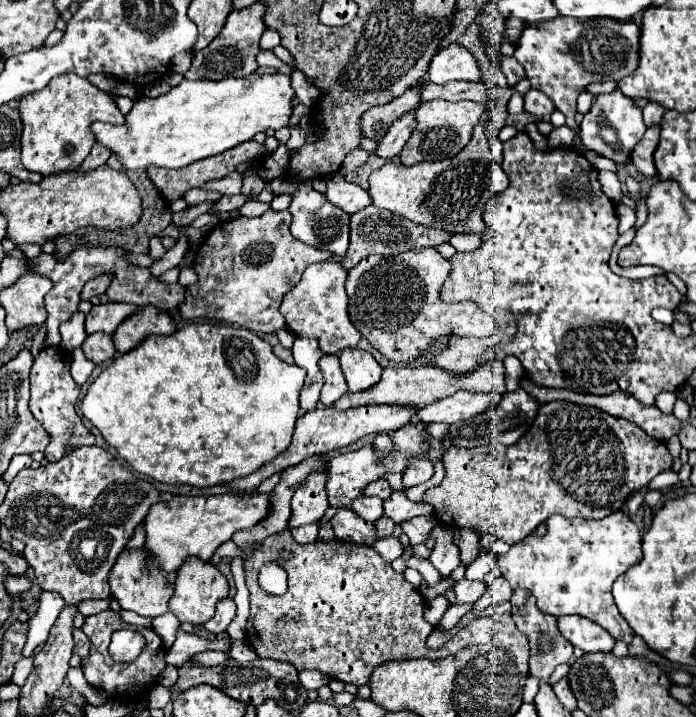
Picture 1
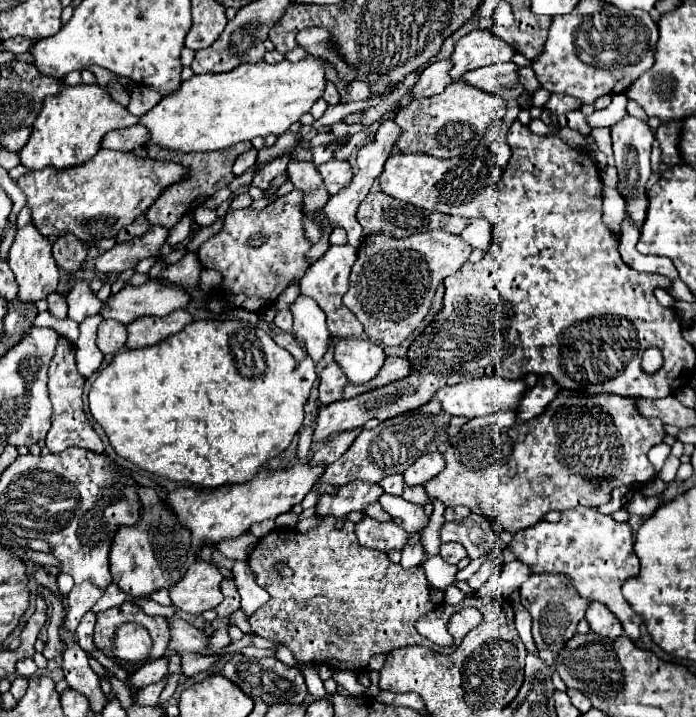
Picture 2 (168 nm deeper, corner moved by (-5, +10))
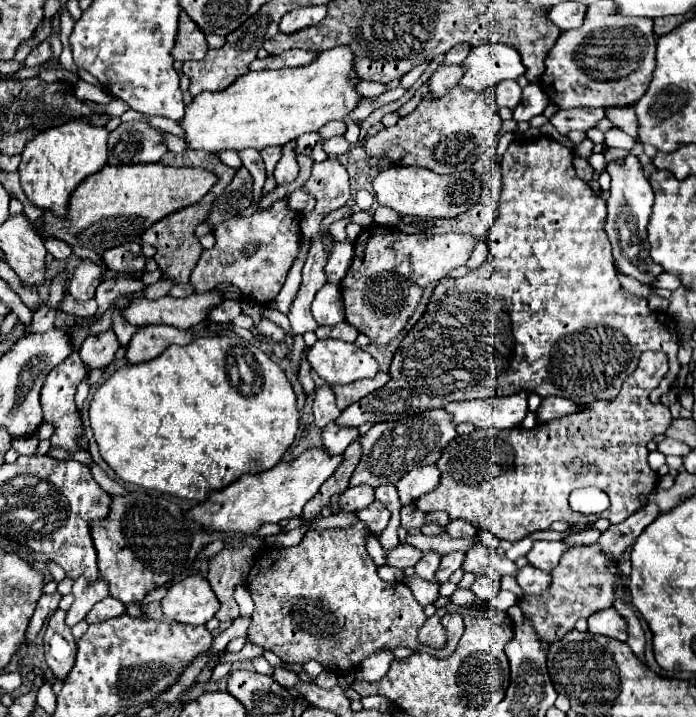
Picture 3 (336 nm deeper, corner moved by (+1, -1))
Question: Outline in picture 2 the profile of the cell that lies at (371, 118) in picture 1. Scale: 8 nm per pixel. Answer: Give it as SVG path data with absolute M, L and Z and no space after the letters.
M440 60L440 62L434 62L430 64L428 68L422 70L418 82L414 84L414 88L408 92L412 100L418 100L418 98L430 98L430 96L436 96L440 92L444 92L444 88L452 82L452 78L448 76L448 70L450 70L450 62L448 60Z

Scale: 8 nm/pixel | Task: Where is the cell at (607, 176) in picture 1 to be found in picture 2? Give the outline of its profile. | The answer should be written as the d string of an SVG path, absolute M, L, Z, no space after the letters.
M596 128L593 129L591 134L596 140L597 147L605 152L607 156L613 155L612 141L609 128Z

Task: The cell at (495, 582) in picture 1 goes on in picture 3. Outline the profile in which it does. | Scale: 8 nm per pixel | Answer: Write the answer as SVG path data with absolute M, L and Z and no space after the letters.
M526 565L518 571L516 581L524 589L526 595L532 595L532 593L546 591L548 583L552 583L552 575L546 571L536 571L536 567L532 567L532 565Z

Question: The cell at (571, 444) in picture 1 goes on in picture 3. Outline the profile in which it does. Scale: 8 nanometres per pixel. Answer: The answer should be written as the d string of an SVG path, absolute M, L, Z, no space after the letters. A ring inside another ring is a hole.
M644 351L636 371L612 401L596 401L586 405L584 413L542 423L530 431L476 429L470 435L456 437L436 461L442 473L438 487L416 499L416 507L424 513L446 511L450 519L464 519L480 531L490 531L498 539L512 543L534 531L550 529L554 521L580 525L606 517L612 525L622 523L656 489L658 475L648 465L646 445L668 429L672 417L668 407L650 403L648 395L666 373L668 355ZM578 487L602 489L610 497L610 507L602 515L574 513L568 505L568 495Z

